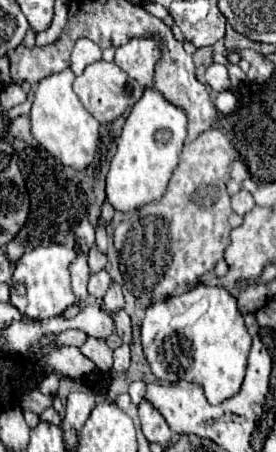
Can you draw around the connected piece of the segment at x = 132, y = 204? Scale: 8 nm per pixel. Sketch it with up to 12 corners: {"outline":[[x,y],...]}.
{"outline":[[146,88],[124,122],[106,200],[130,212],[164,196],[184,110]]}

